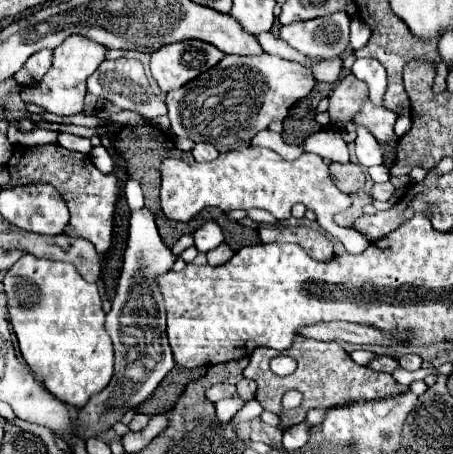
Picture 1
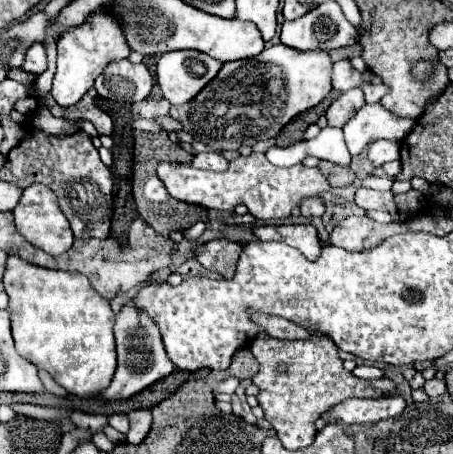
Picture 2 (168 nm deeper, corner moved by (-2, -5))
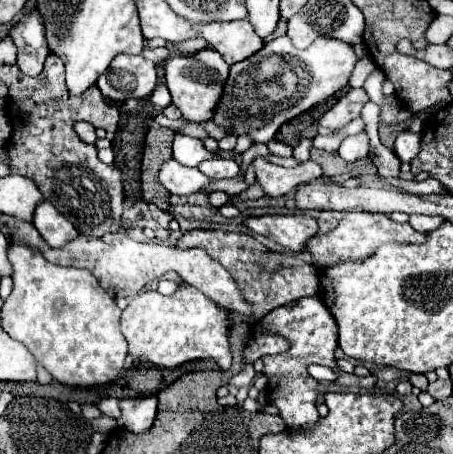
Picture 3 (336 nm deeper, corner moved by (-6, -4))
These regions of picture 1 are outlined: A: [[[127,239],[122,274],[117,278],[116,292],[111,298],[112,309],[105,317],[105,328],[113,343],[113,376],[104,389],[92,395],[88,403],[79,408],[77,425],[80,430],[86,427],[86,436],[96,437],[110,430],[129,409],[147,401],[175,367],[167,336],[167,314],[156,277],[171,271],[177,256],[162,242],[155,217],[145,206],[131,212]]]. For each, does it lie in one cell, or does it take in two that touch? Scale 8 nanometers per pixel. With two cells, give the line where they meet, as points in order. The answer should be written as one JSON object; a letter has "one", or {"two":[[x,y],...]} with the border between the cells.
{"A":"one"}

